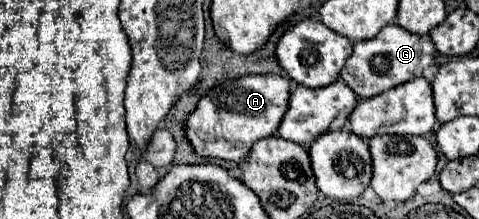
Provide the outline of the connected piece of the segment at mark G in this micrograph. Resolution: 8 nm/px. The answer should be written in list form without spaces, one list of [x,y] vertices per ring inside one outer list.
[[[390,24],[382,28],[382,32],[374,40],[362,40],[354,44],[352,56],[346,60],[346,66],[340,72],[340,78],[352,88],[352,92],[358,98],[374,98],[394,86],[400,86],[402,82],[414,80],[422,76],[422,70],[434,64],[436,46],[432,38],[410,34],[398,24]]]

